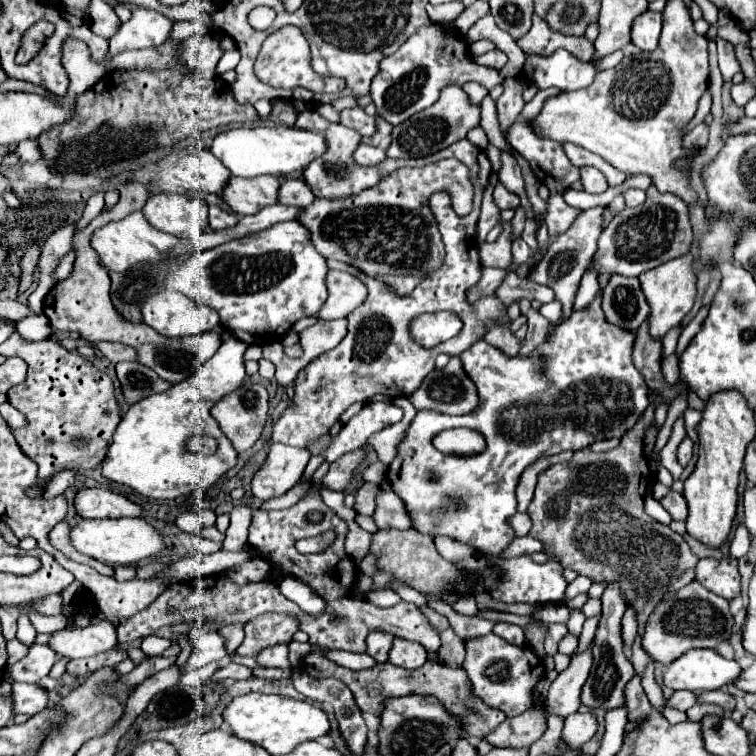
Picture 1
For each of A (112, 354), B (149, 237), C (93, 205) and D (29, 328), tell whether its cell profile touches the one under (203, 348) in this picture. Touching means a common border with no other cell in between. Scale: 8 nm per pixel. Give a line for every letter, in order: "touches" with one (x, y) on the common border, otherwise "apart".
A: touches (121, 343)
B: touches (100, 227)
C: touches (89, 222)
D: touches (48, 322)

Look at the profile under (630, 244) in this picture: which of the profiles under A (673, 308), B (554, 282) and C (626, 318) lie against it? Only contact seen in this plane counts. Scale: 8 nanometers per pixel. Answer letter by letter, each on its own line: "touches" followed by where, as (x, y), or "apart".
A: touches (664, 263)
B: touches (597, 246)
C: touches (624, 275)

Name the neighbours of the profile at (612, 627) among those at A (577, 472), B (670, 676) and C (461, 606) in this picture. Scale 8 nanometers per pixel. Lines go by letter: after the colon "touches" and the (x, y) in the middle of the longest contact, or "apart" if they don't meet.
A: touches (621, 590)
B: apart
C: apart

